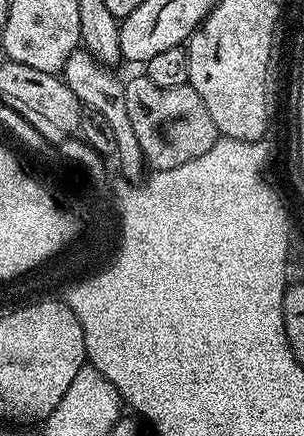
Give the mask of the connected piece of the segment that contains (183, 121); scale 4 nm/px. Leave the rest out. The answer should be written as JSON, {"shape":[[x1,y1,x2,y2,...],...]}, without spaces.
{"shape":[[138,75,126,80,124,87,127,116,139,139,139,147,143,147,145,163,150,170,183,167,183,163,191,163,191,159,199,159,199,155,212,153,219,134,207,111,207,103,199,99,192,85,155,87,149,77]]}

